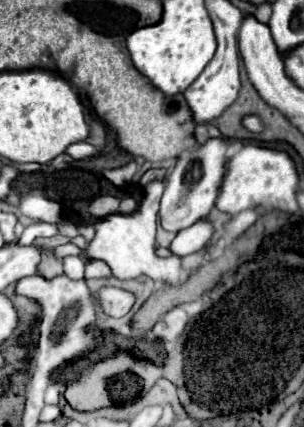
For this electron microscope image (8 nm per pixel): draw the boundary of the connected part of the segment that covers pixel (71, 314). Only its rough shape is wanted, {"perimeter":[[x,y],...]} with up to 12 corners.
{"perimeter":[[21,278],[41,306],[27,398],[81,356],[97,324],[85,280]]}

